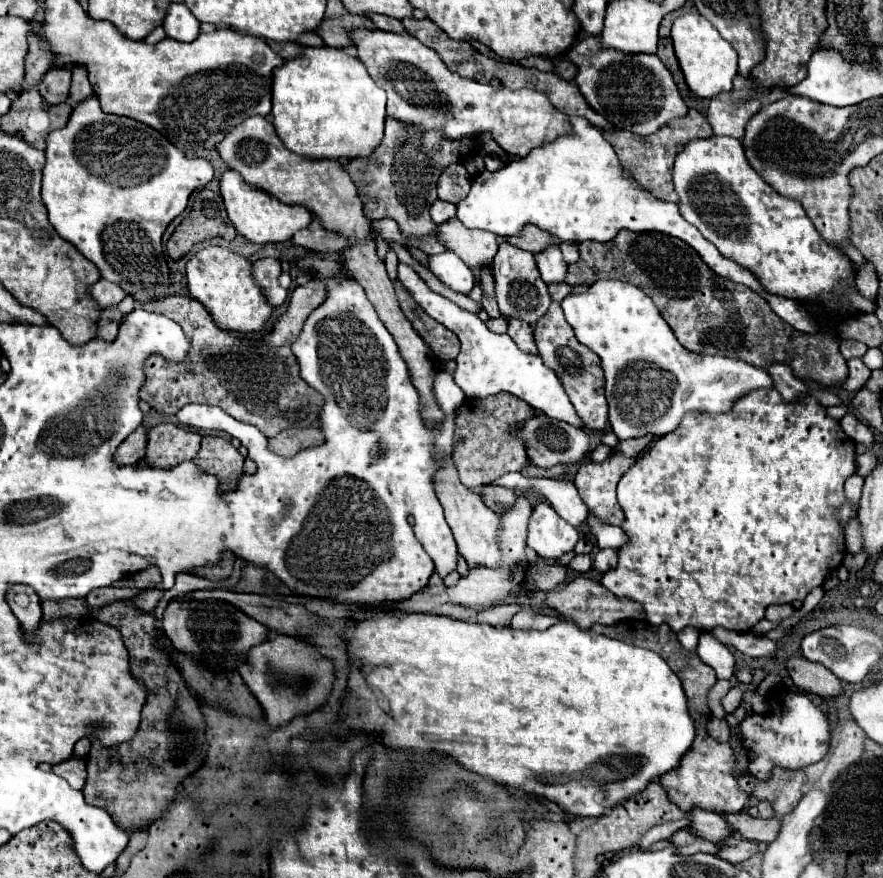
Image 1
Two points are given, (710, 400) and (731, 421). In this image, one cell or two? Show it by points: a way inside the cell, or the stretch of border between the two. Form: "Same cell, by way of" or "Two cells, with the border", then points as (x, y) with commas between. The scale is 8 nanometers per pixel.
Two cells, with the border (667, 434), (674, 433), (674, 430), (678, 428), (687, 413), (725, 414), (732, 410), (734, 404), (743, 395), (749, 394), (752, 390), (774, 387)

